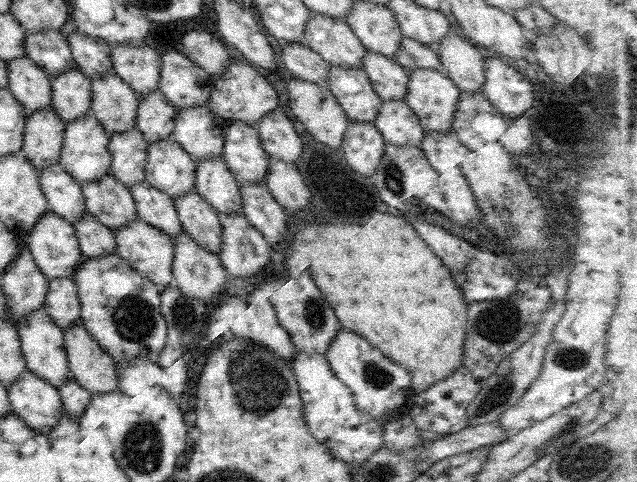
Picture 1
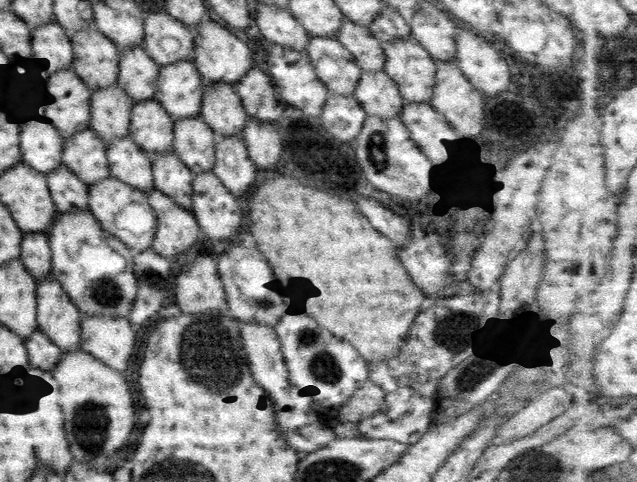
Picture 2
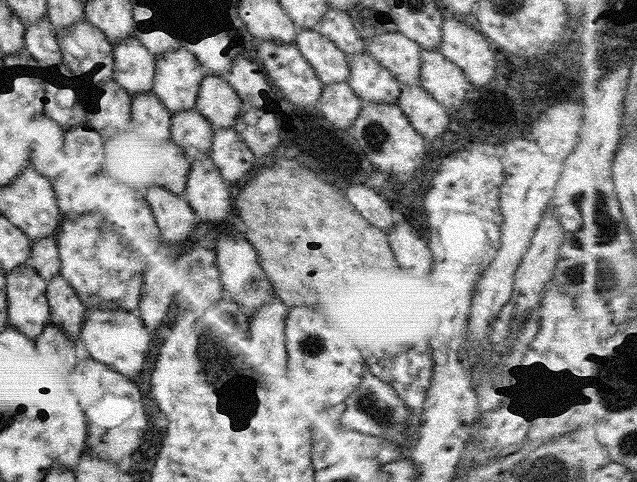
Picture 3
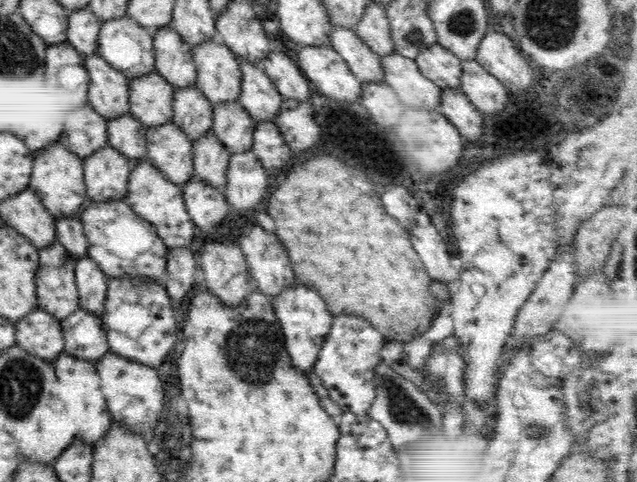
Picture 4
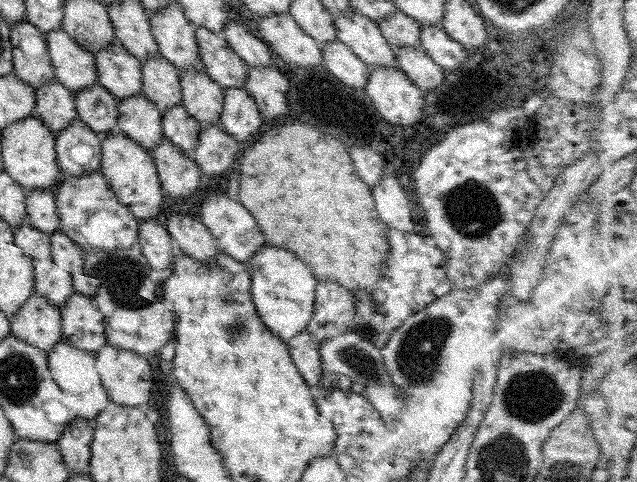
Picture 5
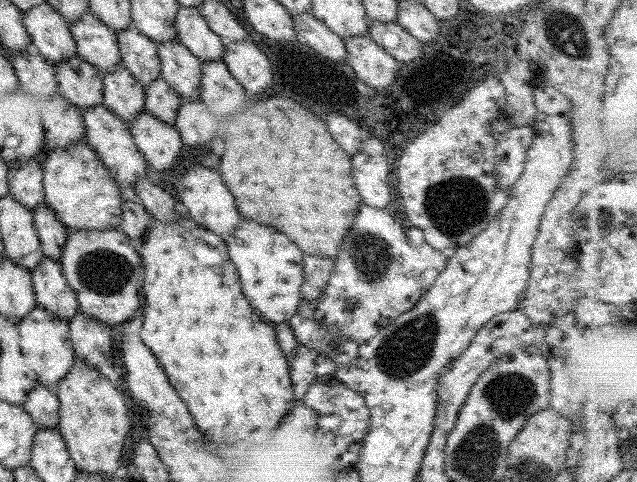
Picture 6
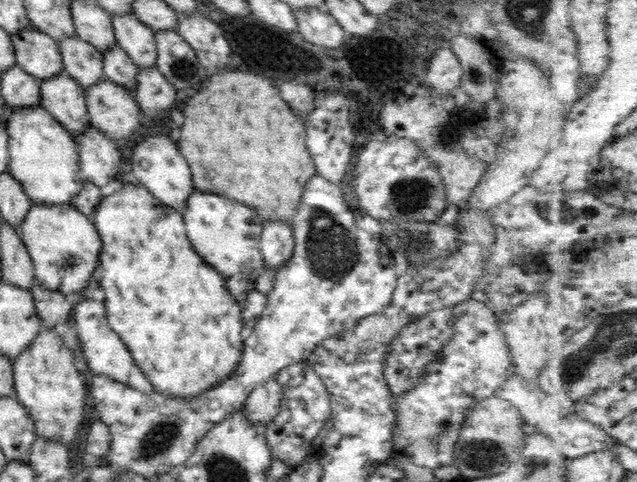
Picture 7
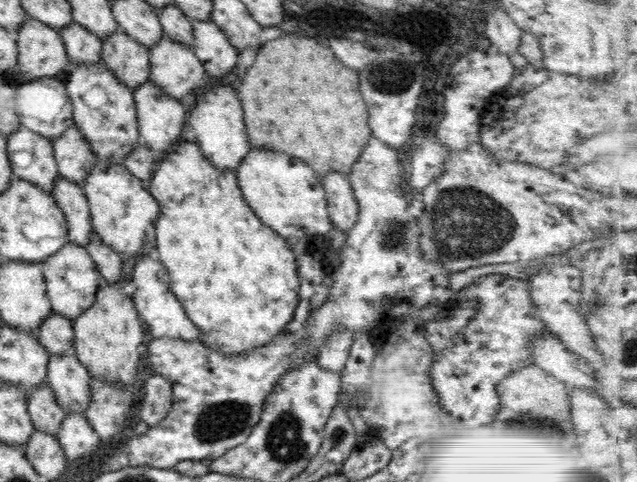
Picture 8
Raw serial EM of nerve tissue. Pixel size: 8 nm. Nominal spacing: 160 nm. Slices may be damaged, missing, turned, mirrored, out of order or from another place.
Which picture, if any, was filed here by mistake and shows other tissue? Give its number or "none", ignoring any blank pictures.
none

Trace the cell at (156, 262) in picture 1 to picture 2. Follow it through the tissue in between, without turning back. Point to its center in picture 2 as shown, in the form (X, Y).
(106, 199)

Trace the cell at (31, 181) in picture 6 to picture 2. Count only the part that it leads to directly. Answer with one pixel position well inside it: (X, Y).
(35, 253)

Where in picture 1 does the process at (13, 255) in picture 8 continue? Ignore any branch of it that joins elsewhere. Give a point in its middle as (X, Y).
(37, 404)

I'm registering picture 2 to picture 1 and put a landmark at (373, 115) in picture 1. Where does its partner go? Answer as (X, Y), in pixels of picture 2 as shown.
(358, 105)

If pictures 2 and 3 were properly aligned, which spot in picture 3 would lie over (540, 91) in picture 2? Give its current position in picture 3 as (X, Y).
(540, 97)

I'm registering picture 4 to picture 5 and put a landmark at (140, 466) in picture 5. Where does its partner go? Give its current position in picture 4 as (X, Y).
(138, 462)

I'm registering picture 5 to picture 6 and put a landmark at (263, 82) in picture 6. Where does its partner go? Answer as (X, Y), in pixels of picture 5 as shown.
(276, 86)

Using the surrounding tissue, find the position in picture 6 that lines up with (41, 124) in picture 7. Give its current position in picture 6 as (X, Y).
(78, 131)

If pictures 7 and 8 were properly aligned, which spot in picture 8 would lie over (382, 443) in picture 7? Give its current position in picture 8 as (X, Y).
(442, 426)

